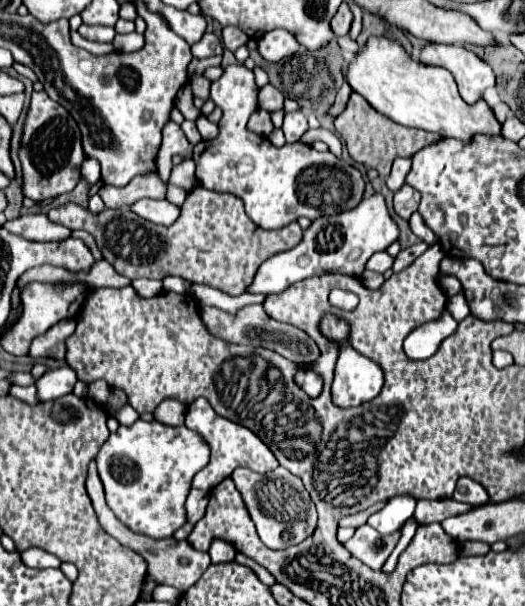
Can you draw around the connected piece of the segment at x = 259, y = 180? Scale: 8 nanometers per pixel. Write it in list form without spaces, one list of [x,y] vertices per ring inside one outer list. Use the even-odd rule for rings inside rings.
[[[242,63],[228,65],[220,77],[220,135],[198,145],[200,149],[194,149],[194,161],[196,171],[202,187],[212,191],[228,191],[238,195],[244,201],[248,217],[262,229],[282,229],[284,225],[296,221],[300,215],[308,219],[318,219],[322,215],[330,217],[336,213],[344,213],[348,209],[354,209],[364,195],[364,179],[356,167],[350,163],[338,159],[330,151],[316,151],[310,145],[302,143],[286,143],[284,147],[274,147],[266,137],[260,137],[256,133],[250,133],[246,123],[250,115],[258,109],[258,87],[254,83],[254,73],[246,69]]]

